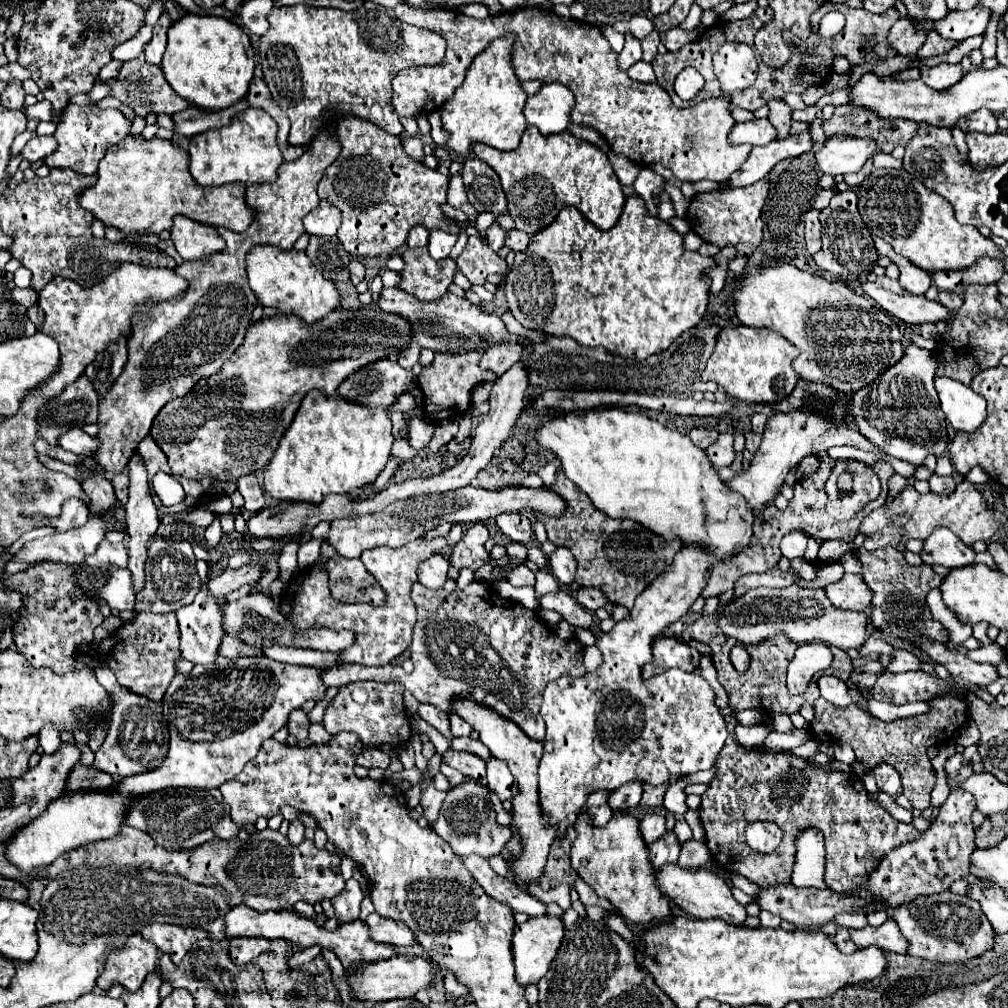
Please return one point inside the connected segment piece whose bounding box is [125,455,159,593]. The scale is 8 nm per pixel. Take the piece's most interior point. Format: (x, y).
(142, 518)

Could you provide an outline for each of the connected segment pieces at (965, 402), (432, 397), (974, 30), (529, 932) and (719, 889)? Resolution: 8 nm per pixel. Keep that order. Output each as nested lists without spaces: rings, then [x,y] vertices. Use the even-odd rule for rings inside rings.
[[[935,377],[941,409],[957,431],[975,431],[987,417],[985,399],[971,387],[949,377]]]
[[[485,351],[467,353],[467,355],[435,355],[435,361],[429,367],[423,367],[423,371],[417,377],[417,383],[423,391],[423,413],[429,421],[439,423],[445,419],[455,419],[463,415],[471,407],[471,391],[479,383],[493,383],[497,375],[493,371],[479,369],[479,359]]]
[[[977,5],[969,11],[951,11],[945,19],[933,23],[933,29],[951,41],[963,41],[973,35],[983,35],[989,23],[989,9]]]
[[[541,915],[541,917],[529,917],[525,923],[515,925],[513,939],[511,939],[511,951],[513,951],[513,963],[515,963],[515,979],[519,985],[531,985],[537,983],[545,971],[549,969],[553,957],[557,955],[557,949],[561,945],[565,927],[559,917]]]
[[[665,865],[663,871],[657,873],[657,885],[675,905],[679,905],[685,913],[689,913],[695,919],[723,919],[729,925],[745,927],[745,907],[739,901],[735,901],[729,885],[711,871],[711,865],[699,871],[685,871],[679,865]]]

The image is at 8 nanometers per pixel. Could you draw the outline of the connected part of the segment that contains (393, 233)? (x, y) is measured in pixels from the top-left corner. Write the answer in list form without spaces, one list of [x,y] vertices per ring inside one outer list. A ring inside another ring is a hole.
[[[343,117],[335,129],[335,137],[341,143],[341,153],[333,167],[335,185],[323,185],[323,195],[319,197],[341,209],[343,223],[337,233],[341,245],[351,255],[385,259],[403,247],[409,229],[417,223],[423,223],[427,229],[459,231],[455,221],[447,219],[439,207],[447,201],[449,179],[413,161],[403,151],[399,137],[389,135],[371,121],[355,117]]]

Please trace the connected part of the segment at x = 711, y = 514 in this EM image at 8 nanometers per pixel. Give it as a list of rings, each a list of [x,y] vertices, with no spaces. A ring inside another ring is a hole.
[[[595,409],[587,413],[557,413],[551,421],[537,427],[533,439],[561,461],[561,469],[597,509],[613,519],[633,519],[653,533],[673,539],[679,537],[685,545],[705,541],[713,553],[713,561],[735,557],[743,545],[749,543],[753,515],[739,493],[731,491],[715,473],[703,449],[695,447],[691,439],[679,431],[663,427],[659,421],[639,413],[613,409]],[[739,529],[745,529],[743,543],[735,549]]]

